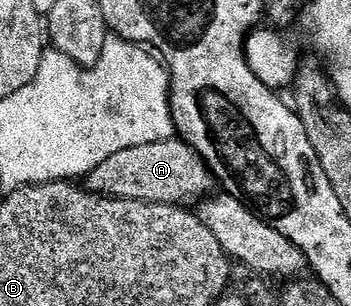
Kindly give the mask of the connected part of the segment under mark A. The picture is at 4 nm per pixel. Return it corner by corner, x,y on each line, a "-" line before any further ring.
173,136
154,144
138,144
138,148
126,148
126,152
118,152
114,156
102,160
102,164
98,164
98,168
94,168
86,175
86,186
93,194
102,194
105,198
157,202
163,206
184,208
192,204
188,202
196,204
209,197
214,190
214,179
208,166
202,160
202,156
198,156
198,152
194,152
194,148
181,142
179,137

